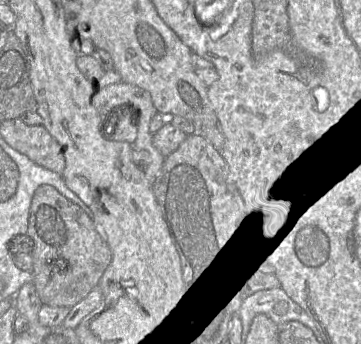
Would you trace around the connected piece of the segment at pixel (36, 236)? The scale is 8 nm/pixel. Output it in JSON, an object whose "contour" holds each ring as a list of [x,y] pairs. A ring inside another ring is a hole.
{"contour":[[[41,185],[34,193],[29,212],[28,230],[34,248],[31,252],[33,284],[41,306],[71,308],[83,300],[99,283],[112,260],[107,243],[96,231],[93,220],[78,205],[64,197],[51,185]]]}

